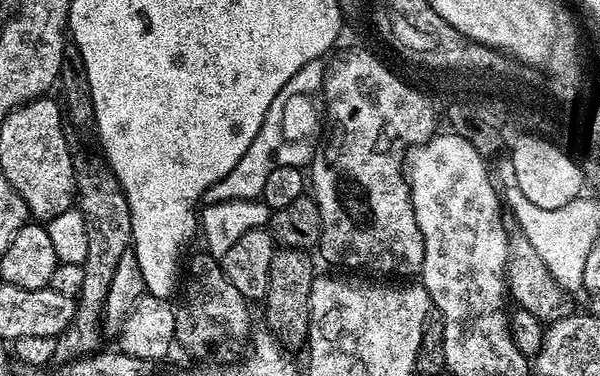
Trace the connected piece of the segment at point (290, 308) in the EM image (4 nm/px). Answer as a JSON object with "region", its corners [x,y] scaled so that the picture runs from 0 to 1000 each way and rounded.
{"region":[[[462,657],[450,686],[450,750],[447,777],[437,801],[440,840],[447,848],[445,880],[452,883],[475,928],[505,928],[513,910],[513,859],[517,856],[517,771],[527,747],[528,715],[520,715],[520,691],[508,662]]]}

